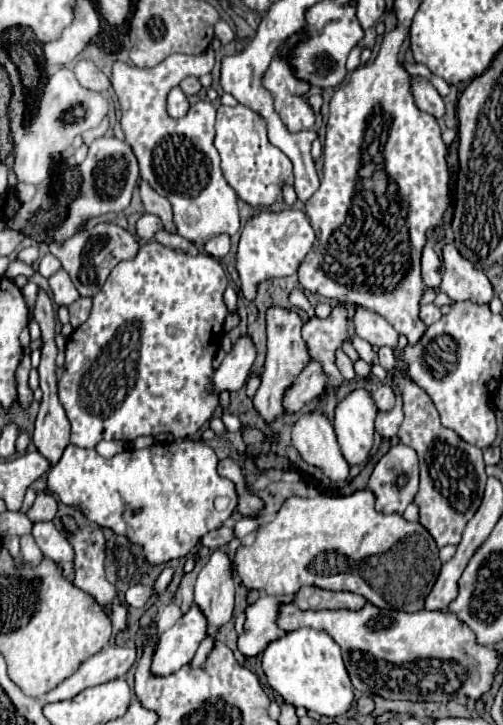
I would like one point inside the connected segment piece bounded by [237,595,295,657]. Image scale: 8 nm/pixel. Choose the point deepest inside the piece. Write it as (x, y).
(261, 626)

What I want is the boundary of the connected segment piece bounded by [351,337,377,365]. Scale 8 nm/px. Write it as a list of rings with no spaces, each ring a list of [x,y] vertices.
[[[353,337],[351,343],[353,343],[355,351],[359,353],[359,357],[361,357],[363,361],[367,361],[369,365],[375,365],[375,363],[377,363],[377,353],[373,351],[373,347],[371,347],[367,341],[363,341],[361,337]]]

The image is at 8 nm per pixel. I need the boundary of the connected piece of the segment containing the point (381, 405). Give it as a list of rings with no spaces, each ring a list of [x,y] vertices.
[[[381,385],[373,395],[377,411],[391,411],[395,407],[395,391],[389,385]]]

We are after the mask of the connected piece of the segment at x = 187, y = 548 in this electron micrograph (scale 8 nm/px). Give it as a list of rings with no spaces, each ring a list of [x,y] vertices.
[[[185,439],[185,441],[171,441],[171,443],[165,443],[165,445],[157,445],[157,443],[155,443],[155,445],[151,445],[151,447],[147,447],[147,449],[139,449],[139,451],[137,451],[137,449],[127,449],[127,451],[117,453],[117,455],[111,457],[111,459],[101,457],[95,449],[81,449],[81,447],[69,445],[69,447],[65,449],[61,461],[59,461],[59,463],[49,471],[49,475],[47,475],[47,491],[49,491],[49,493],[57,493],[57,497],[61,499],[61,503],[79,507],[81,513],[83,513],[89,521],[93,521],[93,523],[97,523],[97,525],[101,525],[101,527],[109,527],[109,529],[115,531],[117,535],[125,535],[131,543],[143,545],[145,555],[147,555],[147,561],[159,565],[159,563],[167,563],[167,561],[173,561],[173,559],[179,559],[179,557],[189,555],[193,549],[197,549],[201,537],[203,537],[205,533],[209,533],[211,529],[219,529],[219,527],[231,517],[233,509],[237,507],[237,491],[235,491],[235,485],[233,485],[231,481],[227,481],[225,477],[219,477],[217,471],[215,471],[215,467],[217,467],[217,455],[213,453],[213,449],[207,447],[207,445],[203,445],[203,443],[199,443],[199,441],[189,441],[189,439]]]

